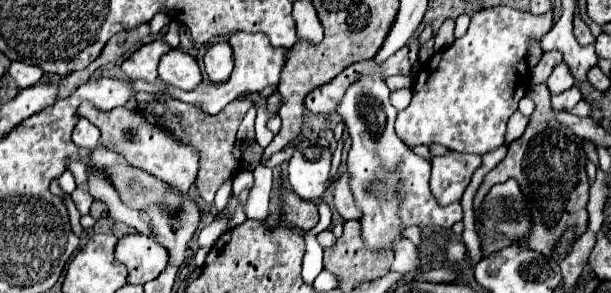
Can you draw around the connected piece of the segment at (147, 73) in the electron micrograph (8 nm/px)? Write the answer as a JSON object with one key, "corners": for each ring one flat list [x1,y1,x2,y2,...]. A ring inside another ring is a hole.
{"corners":[[163,39,151,41,147,45,139,47,129,59,125,59,123,65,121,65,121,69,127,75,127,79,133,79,133,81,141,79,141,81,147,81,147,83,155,83,157,81,159,59,169,49,171,47]]}

